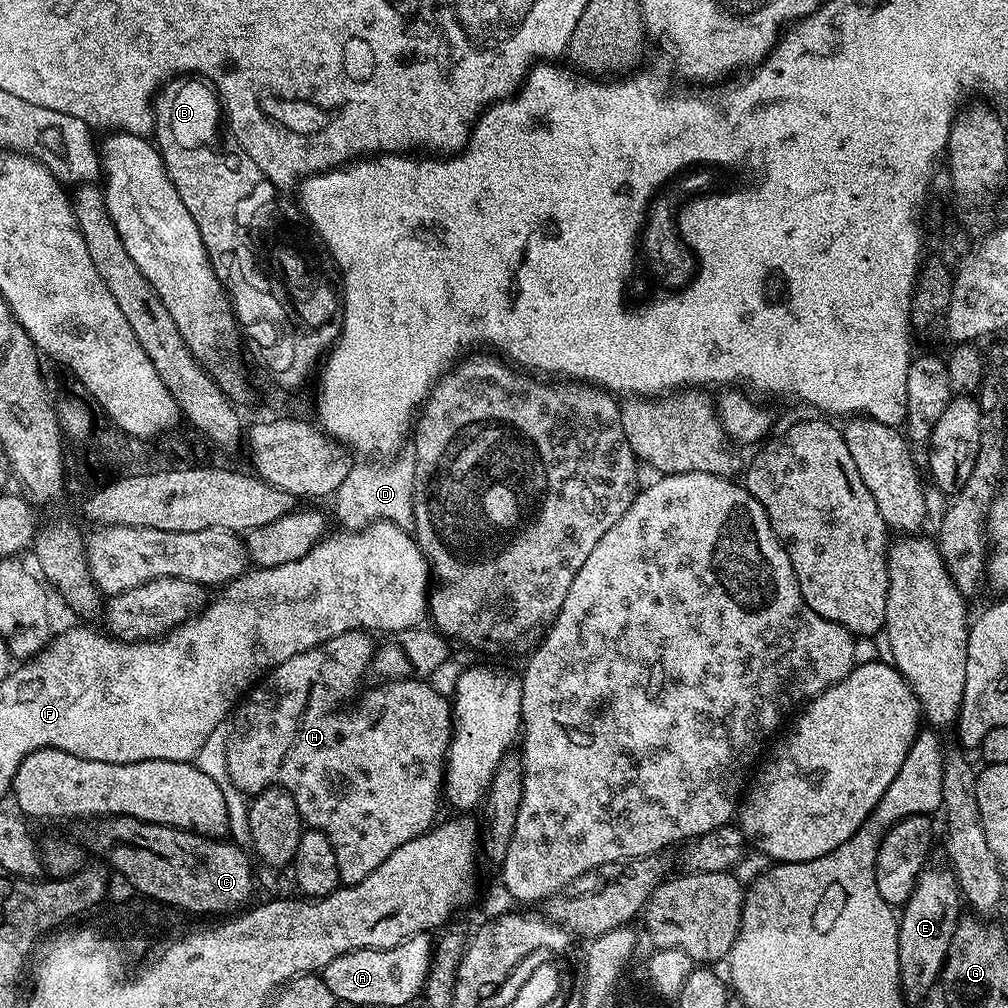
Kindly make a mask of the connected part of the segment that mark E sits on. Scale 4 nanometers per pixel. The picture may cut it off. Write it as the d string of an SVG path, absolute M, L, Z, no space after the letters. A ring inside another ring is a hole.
M925 866L920 871L920 877L910 894L908 903L903 905L898 916L900 985L905 1001L912 1006L919 1006L922 998L926 998L926 994L930 994L930 990L937 987L948 957L950 942L954 938L954 930L962 919L960 913L962 897L956 873L948 866L932 867Z

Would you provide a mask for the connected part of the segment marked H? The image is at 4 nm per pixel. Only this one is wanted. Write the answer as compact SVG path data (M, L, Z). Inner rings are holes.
M357 630L343 632L302 654L294 654L292 662L306 662L312 680L292 738L278 760L272 780L266 785L260 772L260 760L256 760L256 754L248 754L252 742L234 742L232 748L230 741L226 742L227 783L245 794L255 794L267 788L286 789L290 798L294 798L294 806L298 806L301 821L309 829L324 832L326 838L330 838L334 858L338 858L340 882L344 886L362 882L362 878L374 874L374 870L378 870L398 846L406 846L406 842L433 827L437 819L436 807L442 804L444 766L452 741L449 697L438 694L431 683L420 678L377 683L377 688L370 689L357 702L353 712L336 712L343 700L355 694L364 671L367 673L371 669L373 651L373 637L367 631Z

